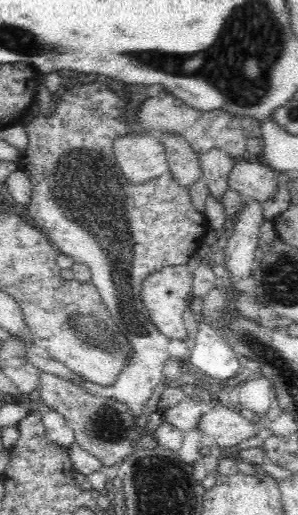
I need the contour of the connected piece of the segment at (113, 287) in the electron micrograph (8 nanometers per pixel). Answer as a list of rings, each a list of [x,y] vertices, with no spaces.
[[[96,80],[74,86],[60,97],[51,116],[38,116],[25,126],[29,145],[21,152],[19,167],[31,183],[27,215],[33,222],[39,223],[36,228],[45,233],[58,252],[70,255],[75,263],[88,266],[91,282],[98,288],[111,318],[131,343],[132,356],[119,372],[115,384],[107,388],[97,386],[95,392],[99,396],[119,400],[133,416],[138,417],[143,414],[155,386],[163,379],[161,371],[171,358],[167,349],[169,339],[152,323],[140,297],[142,282],[149,274],[165,266],[194,264],[196,252],[209,228],[204,215],[193,207],[188,189],[181,187],[170,172],[141,184],[133,184],[125,178],[113,153],[114,141],[132,134],[129,122],[125,122],[125,108],[126,103],[103,82]]]

